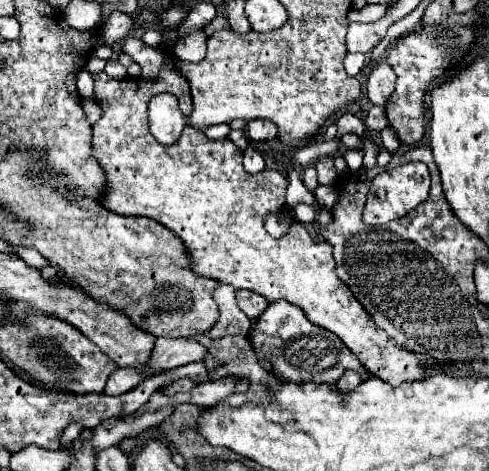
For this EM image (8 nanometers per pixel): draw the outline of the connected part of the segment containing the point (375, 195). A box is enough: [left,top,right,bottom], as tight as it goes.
[364,162,430,226]

